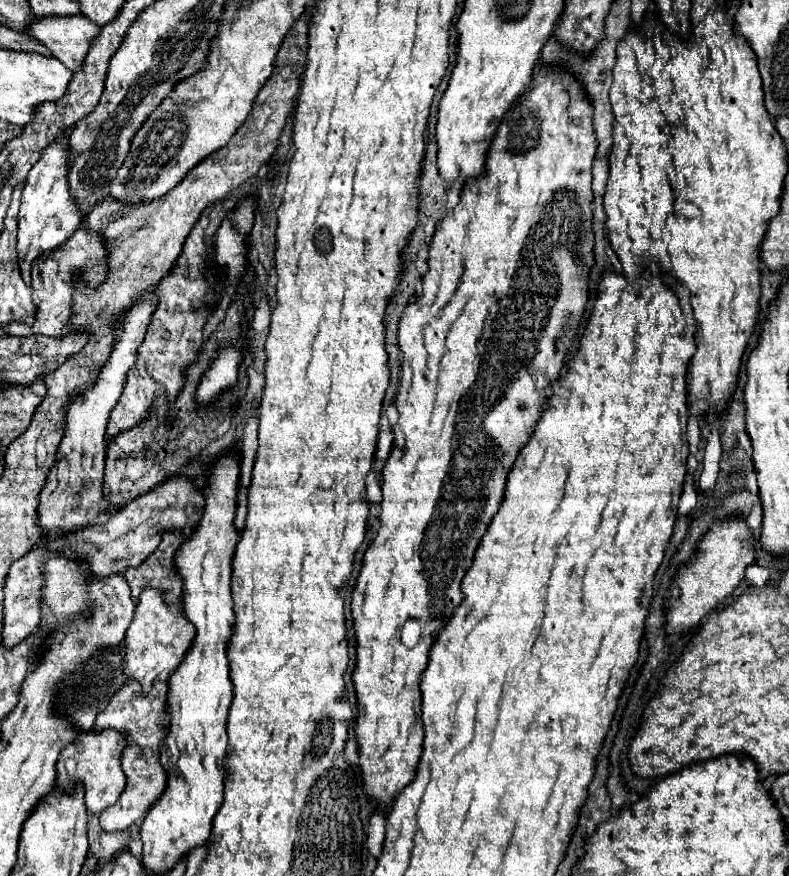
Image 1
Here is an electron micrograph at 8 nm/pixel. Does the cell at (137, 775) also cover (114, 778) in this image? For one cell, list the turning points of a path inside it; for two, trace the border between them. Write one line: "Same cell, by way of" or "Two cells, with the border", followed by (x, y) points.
Two cells, with the border (99, 817), (106, 808), (116, 804), (126, 787), (127, 776), (122, 768), (122, 758), (128, 746)

